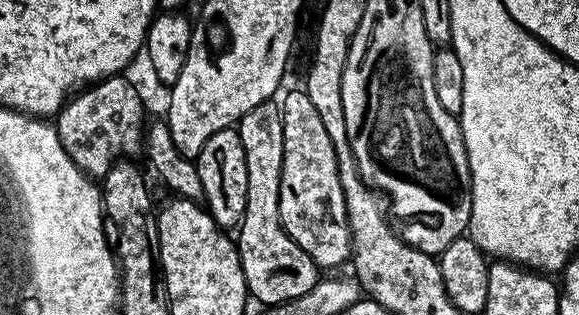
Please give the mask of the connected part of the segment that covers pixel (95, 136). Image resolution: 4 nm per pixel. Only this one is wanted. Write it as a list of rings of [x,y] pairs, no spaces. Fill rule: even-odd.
[[[123,74],[100,80],[72,95],[57,113],[53,127],[61,146],[87,176],[106,176],[120,158],[135,158],[144,147],[143,100],[131,84]]]

